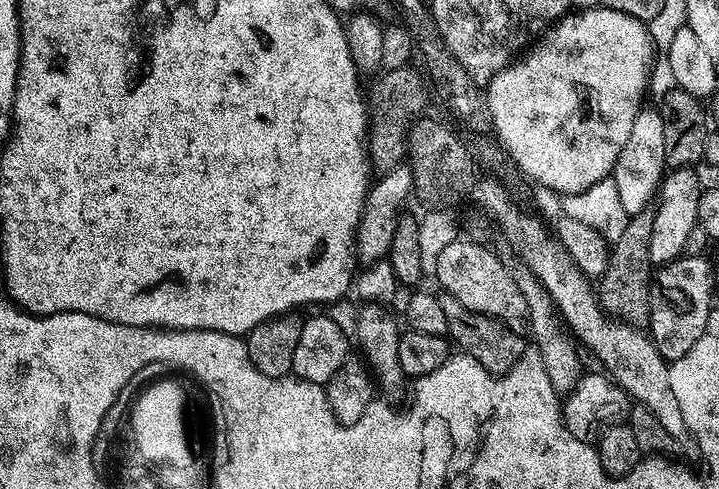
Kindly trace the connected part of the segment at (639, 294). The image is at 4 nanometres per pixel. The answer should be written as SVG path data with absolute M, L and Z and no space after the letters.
M655 207L629 215L622 235L611 243L607 268L596 288L598 301L608 314L618 318L647 317L651 304L652 265L649 262L650 234L654 234Z

